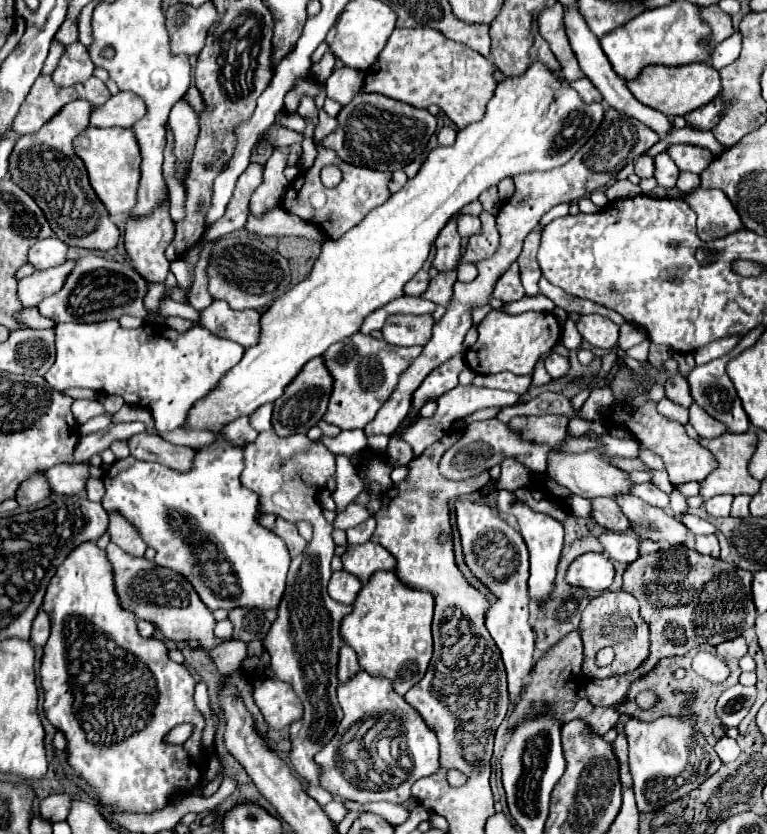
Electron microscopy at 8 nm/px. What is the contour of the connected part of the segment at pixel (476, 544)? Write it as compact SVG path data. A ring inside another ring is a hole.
M470 500L456 502L456 518L458 530L462 536L464 556L468 568L480 578L486 586L490 586L494 600L486 616L486 628L492 634L496 646L502 652L502 660L508 674L508 694L510 704L518 702L518 696L524 688L524 680L530 674L534 660L534 634L528 624L528 548L518 530L508 526L498 512L494 512L486 504L476 504Z

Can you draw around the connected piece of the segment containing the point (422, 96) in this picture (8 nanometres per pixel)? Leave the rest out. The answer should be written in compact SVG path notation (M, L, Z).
M396 28L388 40L388 44L384 46L384 50L380 52L378 60L368 68L366 72L366 82L364 82L364 92L378 92L384 96L390 96L394 100L412 104L416 108L426 108L428 104L436 104L440 106L440 110L444 114L448 114L448 118L458 126L458 128L466 128L466 124L470 122L478 122L478 118L482 118L482 114L486 112L486 104L492 98L498 80L494 78L494 64L484 58L482 54L474 52L472 48L458 44L450 38L446 38L442 32L432 30L432 28Z

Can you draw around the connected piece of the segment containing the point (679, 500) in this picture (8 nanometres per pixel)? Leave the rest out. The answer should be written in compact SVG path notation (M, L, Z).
M674 490L670 494L670 508L676 516L682 516L688 512L688 502L686 502L686 496L680 492L680 490Z

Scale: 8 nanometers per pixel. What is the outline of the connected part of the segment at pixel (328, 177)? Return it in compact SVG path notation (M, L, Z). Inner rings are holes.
M327 166L322 171L320 176L322 176L322 184L326 186L326 188L334 188L334 186L338 186L340 184L340 180L342 180L342 172L337 166Z

